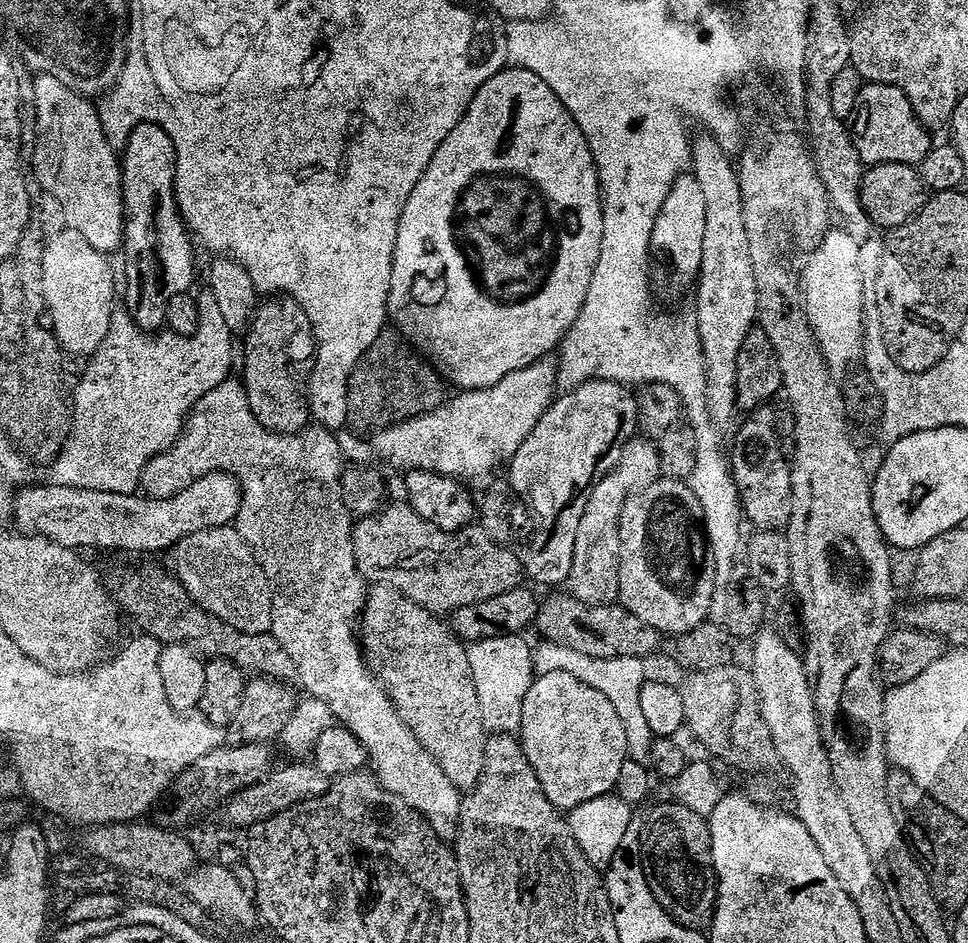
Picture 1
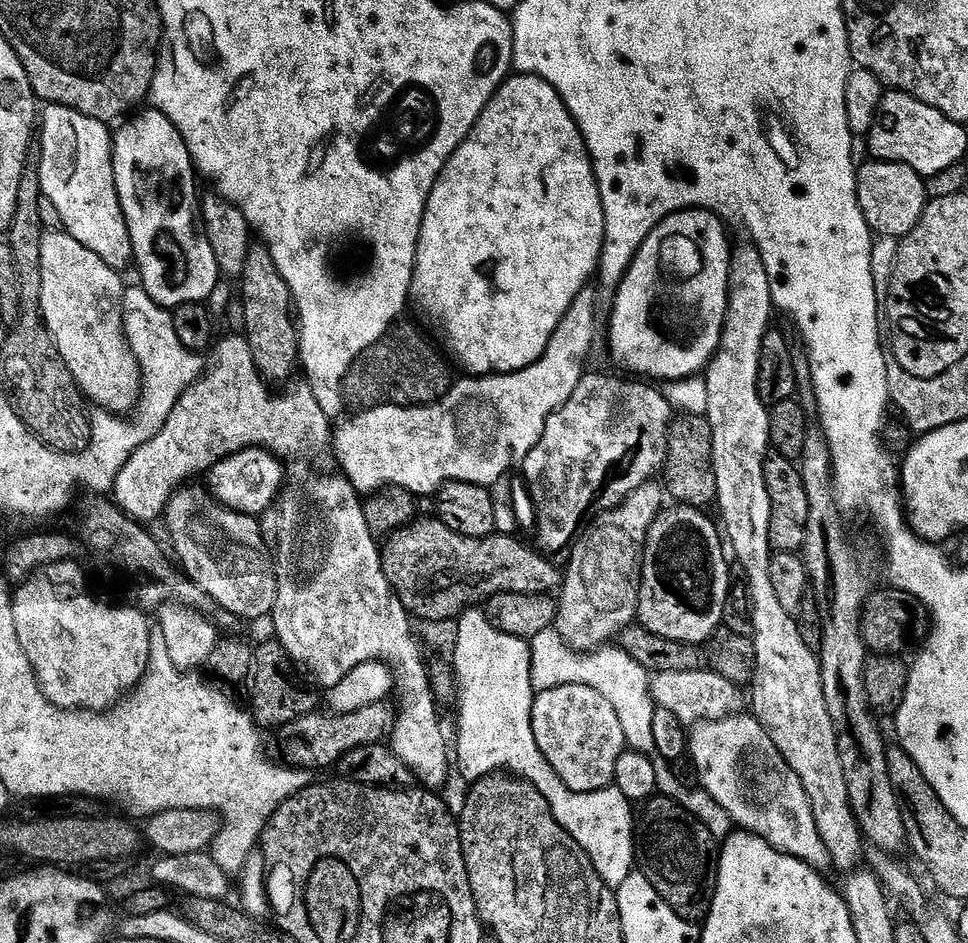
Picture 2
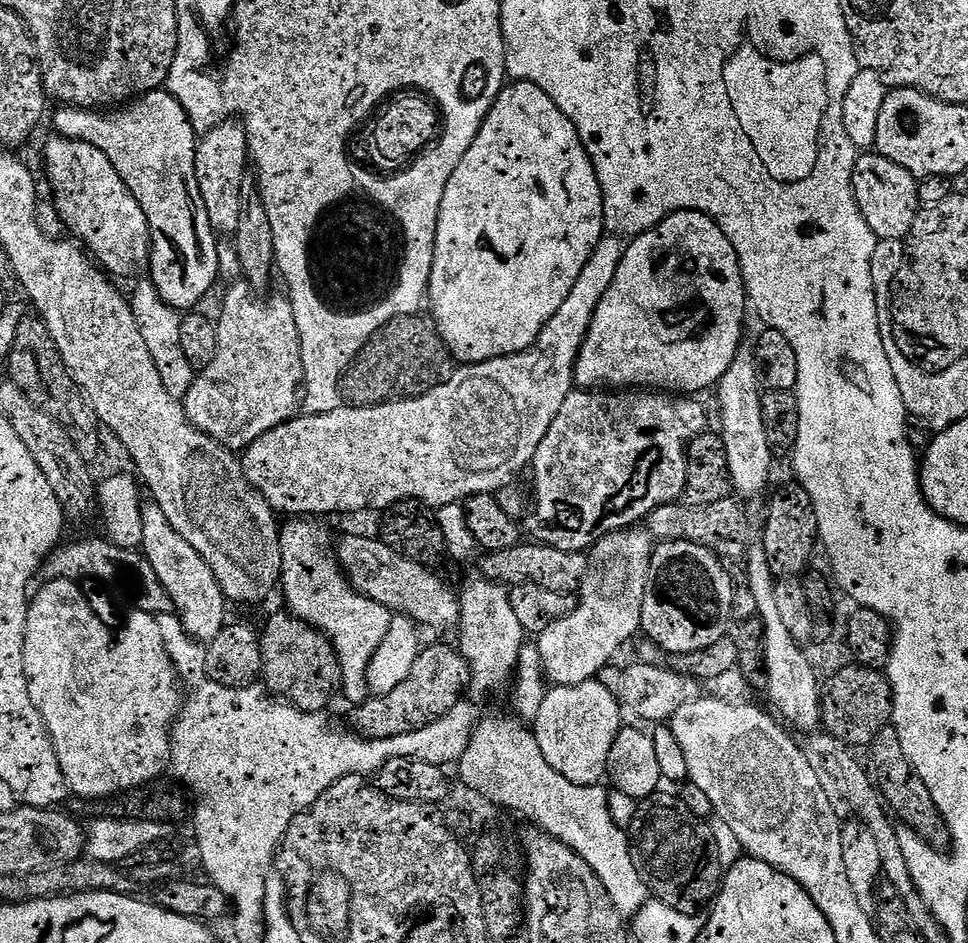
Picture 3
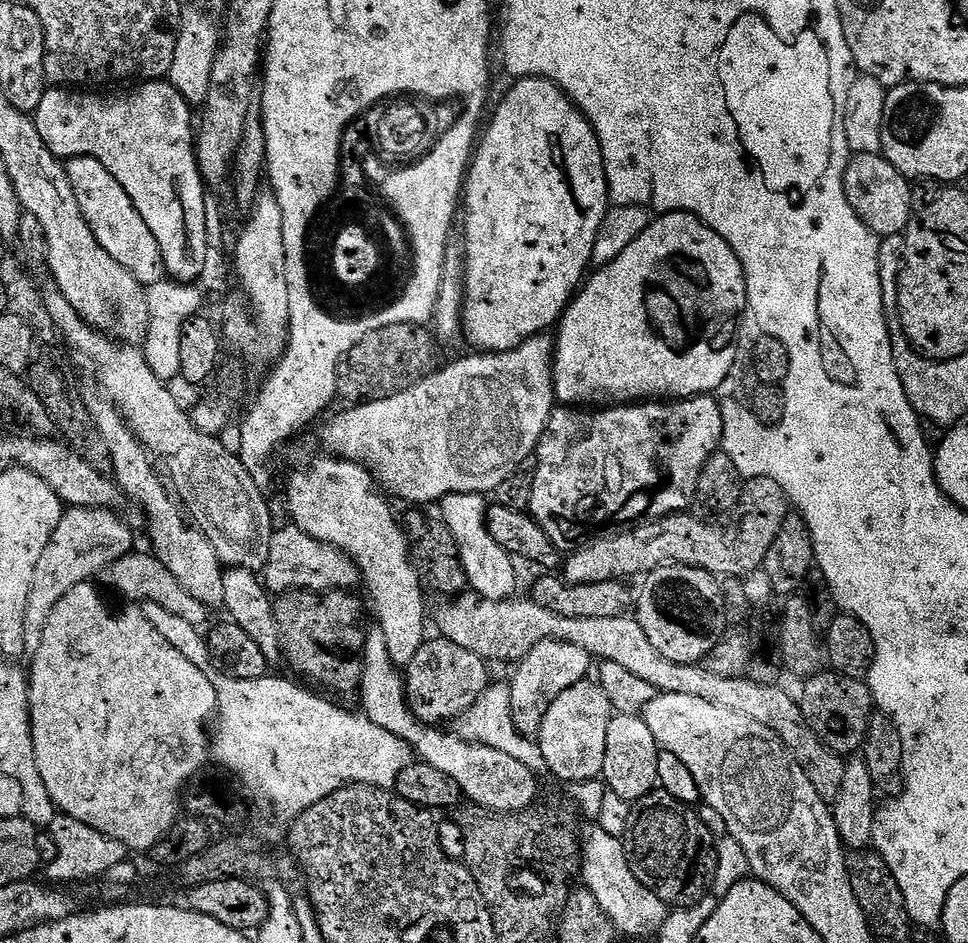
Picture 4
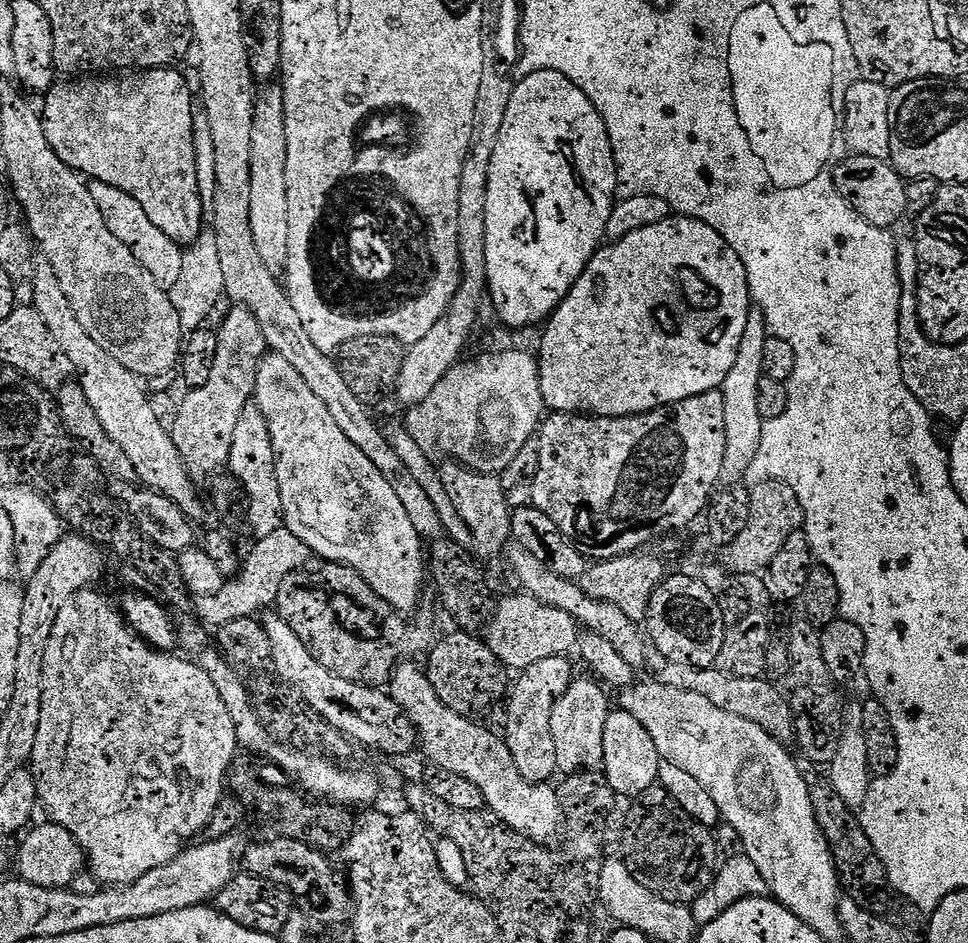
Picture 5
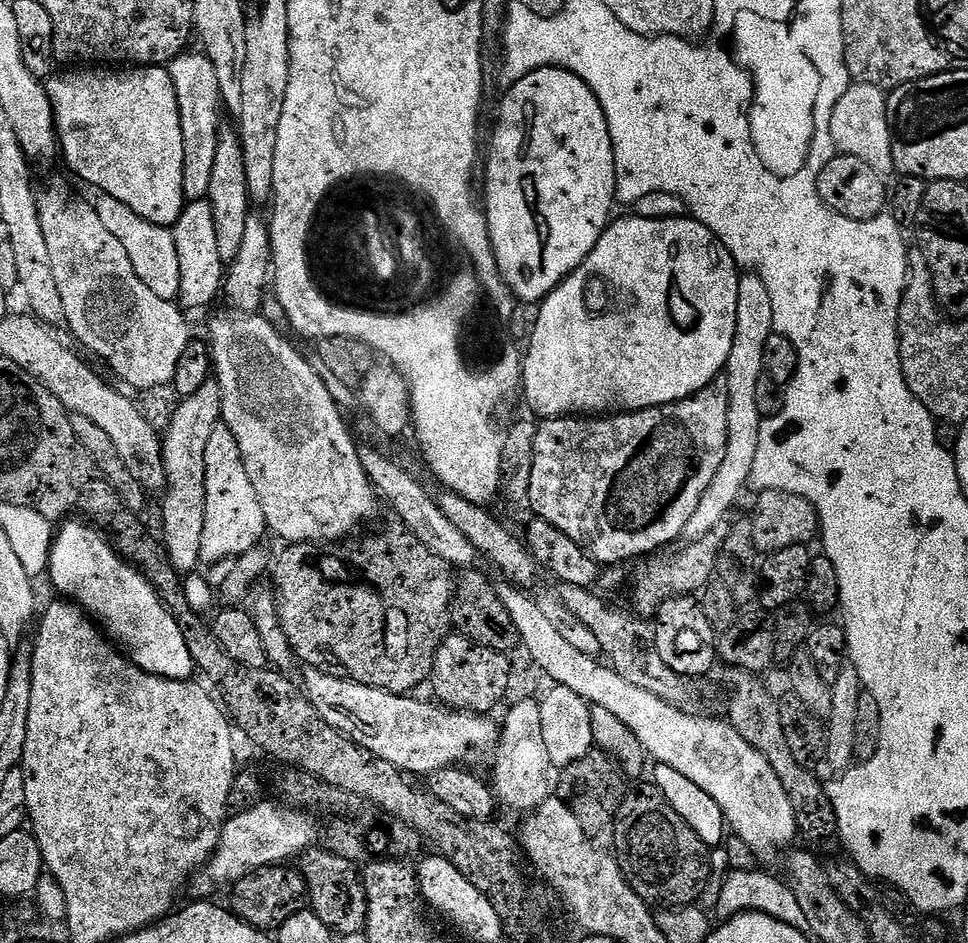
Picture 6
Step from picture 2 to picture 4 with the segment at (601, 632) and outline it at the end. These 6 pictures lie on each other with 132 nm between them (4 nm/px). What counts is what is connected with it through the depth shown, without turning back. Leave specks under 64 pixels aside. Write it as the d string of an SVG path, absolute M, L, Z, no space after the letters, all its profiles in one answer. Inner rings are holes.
M560 640L540 642L534 646L530 654L519 661L518 670L515 672L513 680L510 680L509 692L511 694L512 716L521 735L534 734L536 736L541 733L544 717L548 715L548 708L553 704L555 698L558 698L558 695L562 694L563 690L568 690L570 686L583 683L587 679L586 674L589 672L591 664L594 664L594 660L588 651Z

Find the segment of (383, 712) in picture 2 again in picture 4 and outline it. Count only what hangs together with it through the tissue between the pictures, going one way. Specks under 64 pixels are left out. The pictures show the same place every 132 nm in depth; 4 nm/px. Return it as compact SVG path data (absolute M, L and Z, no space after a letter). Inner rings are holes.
M443 640L438 644L427 643L427 647L418 650L413 661L406 667L406 691L408 707L421 724L440 726L443 720L455 721L488 689L489 665L478 654L454 646L454 642Z

